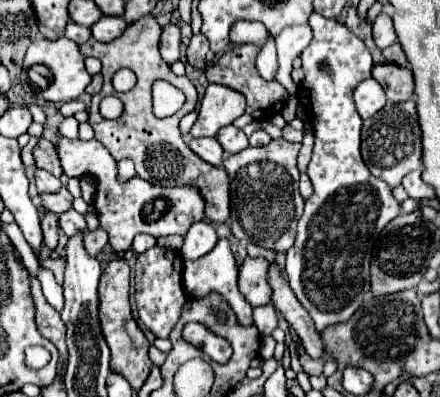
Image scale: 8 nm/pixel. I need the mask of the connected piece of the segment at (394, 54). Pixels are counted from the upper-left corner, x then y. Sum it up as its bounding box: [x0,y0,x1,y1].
[382,42,408,66]

